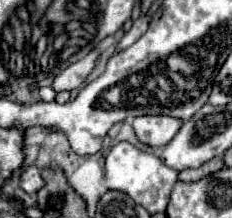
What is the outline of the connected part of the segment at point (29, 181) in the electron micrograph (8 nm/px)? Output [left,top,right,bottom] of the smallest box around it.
[19,165,43,195]

